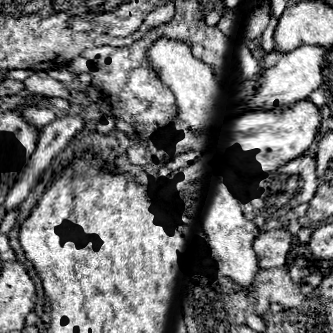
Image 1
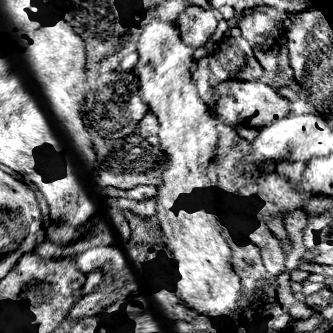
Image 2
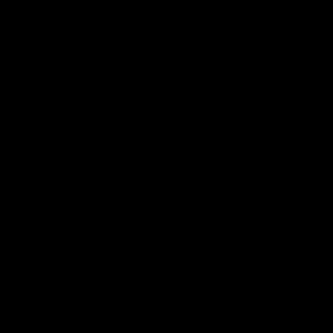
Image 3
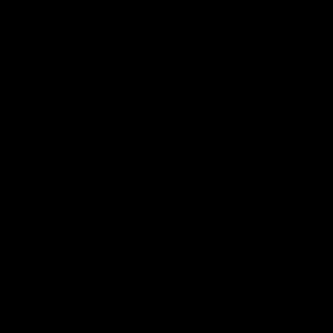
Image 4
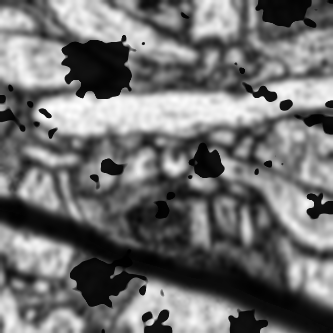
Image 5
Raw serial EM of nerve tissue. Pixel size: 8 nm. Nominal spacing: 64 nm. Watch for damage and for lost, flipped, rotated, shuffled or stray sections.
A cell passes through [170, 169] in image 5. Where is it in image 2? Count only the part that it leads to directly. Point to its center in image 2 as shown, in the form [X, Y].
[140, 192]

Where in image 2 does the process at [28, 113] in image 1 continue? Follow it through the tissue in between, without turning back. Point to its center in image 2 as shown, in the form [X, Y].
[92, 281]

